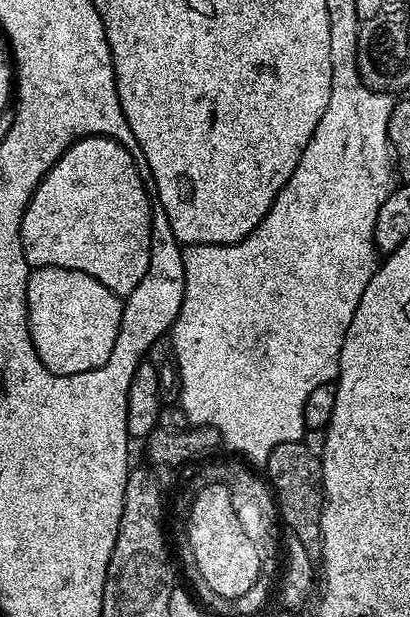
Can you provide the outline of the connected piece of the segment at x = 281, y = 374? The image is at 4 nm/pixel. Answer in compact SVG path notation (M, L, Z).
M351 43L344 44L341 48L339 45L332 57L332 89L326 114L322 114L322 122L318 122L298 166L294 166L294 174L290 174L286 186L282 186L278 198L274 198L262 222L250 235L233 244L189 244L183 249L184 297L180 312L170 329L176 365L180 368L179 407L184 407L184 412L192 419L193 425L215 428L217 437L223 443L225 440L234 451L241 452L246 459L253 460L256 464L263 465L274 446L282 442L305 439L304 407L306 398L310 398L310 390L314 390L314 386L333 383L339 377L340 351L346 338L346 330L358 310L358 304L370 278L378 267L374 222L378 218L378 210L382 210L382 202L386 202L394 187L394 161L388 147L388 123L393 103L393 97L389 93L369 88L360 77L360 69L356 67L355 47Z

